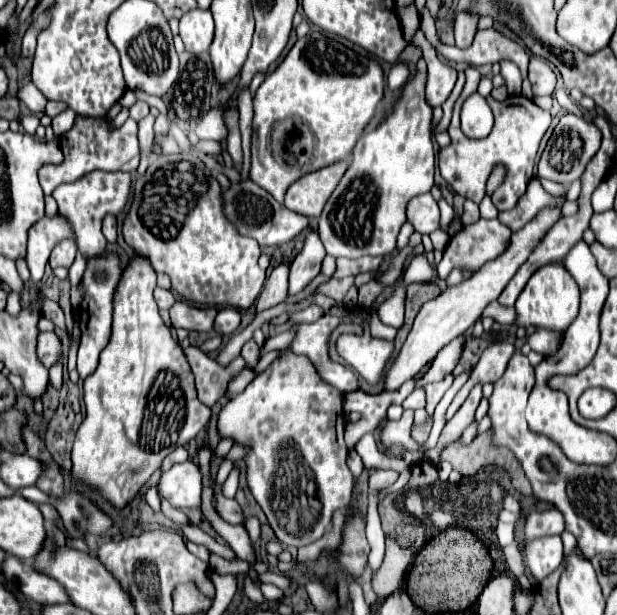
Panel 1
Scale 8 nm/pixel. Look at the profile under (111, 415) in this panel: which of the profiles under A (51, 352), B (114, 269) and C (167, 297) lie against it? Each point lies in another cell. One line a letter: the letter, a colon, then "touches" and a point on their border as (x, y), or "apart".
A: apart
B: touches (111, 325)
C: touches (155, 298)

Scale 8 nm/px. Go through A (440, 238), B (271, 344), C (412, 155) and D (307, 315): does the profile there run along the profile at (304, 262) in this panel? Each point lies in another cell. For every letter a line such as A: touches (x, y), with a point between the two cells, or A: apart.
A: apart
B: apart
C: touches (321, 241)
D: apart

